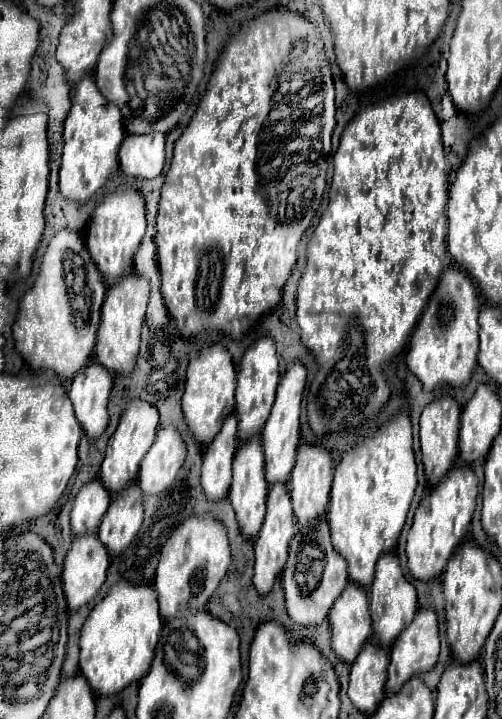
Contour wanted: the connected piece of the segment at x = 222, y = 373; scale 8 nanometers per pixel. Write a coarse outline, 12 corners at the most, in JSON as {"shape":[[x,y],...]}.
{"shape":[[220,343],[190,361],[182,413],[202,447],[234,411],[236,369]]}

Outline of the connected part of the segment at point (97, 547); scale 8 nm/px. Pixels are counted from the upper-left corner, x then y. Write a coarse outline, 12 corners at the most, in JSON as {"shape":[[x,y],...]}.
{"shape":[[96,535],[72,541],[62,573],[70,611],[96,597],[108,553]]}

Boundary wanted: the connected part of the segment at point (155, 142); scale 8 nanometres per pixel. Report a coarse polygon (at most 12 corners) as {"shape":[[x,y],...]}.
{"shape":[[164,135],[126,137],[124,175],[154,179],[164,169]]}

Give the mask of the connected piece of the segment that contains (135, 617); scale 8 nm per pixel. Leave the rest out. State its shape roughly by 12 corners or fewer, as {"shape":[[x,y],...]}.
{"shape":[[118,581],[80,635],[98,695],[140,681],[162,631],[156,591]]}

